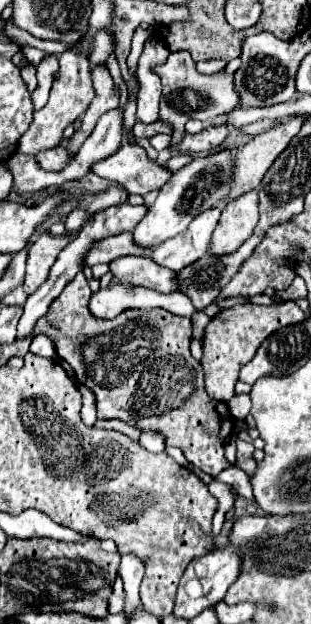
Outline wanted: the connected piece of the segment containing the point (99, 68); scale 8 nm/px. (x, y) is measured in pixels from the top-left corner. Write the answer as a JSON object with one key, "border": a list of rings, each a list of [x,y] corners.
{"border":[[[99,63],[93,67],[93,87],[97,91],[95,99],[91,101],[89,109],[85,111],[83,115],[83,123],[81,123],[81,129],[75,131],[75,135],[67,141],[67,149],[71,153],[77,153],[77,149],[81,147],[81,143],[93,133],[99,117],[109,111],[109,109],[115,109],[119,105],[119,87],[115,85],[107,65]]]}

